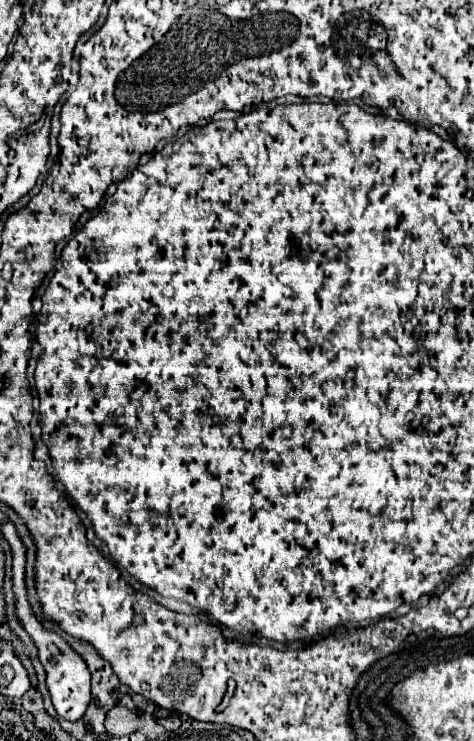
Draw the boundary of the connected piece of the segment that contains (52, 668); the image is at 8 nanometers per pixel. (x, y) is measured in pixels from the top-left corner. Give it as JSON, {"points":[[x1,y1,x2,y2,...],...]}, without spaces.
{"points":[[18,539,18,547,14,545,12,553,14,553,12,573,14,573,14,593,18,599,18,617,38,647,40,663,46,669,46,675,48,675,46,683,48,683,52,703,54,703,58,715,66,721,78,721,78,717,82,717,82,713,86,711,86,705,90,703,90,671,88,671,84,659,60,635,48,631,32,613,32,605,28,601,28,591,26,591,26,545,22,543,22,539]]}

